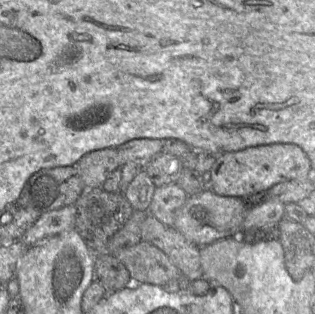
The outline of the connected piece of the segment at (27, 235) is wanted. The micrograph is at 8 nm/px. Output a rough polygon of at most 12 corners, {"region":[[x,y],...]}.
{"region":[[75,205],[41,214],[21,241],[33,246],[75,230]]}

